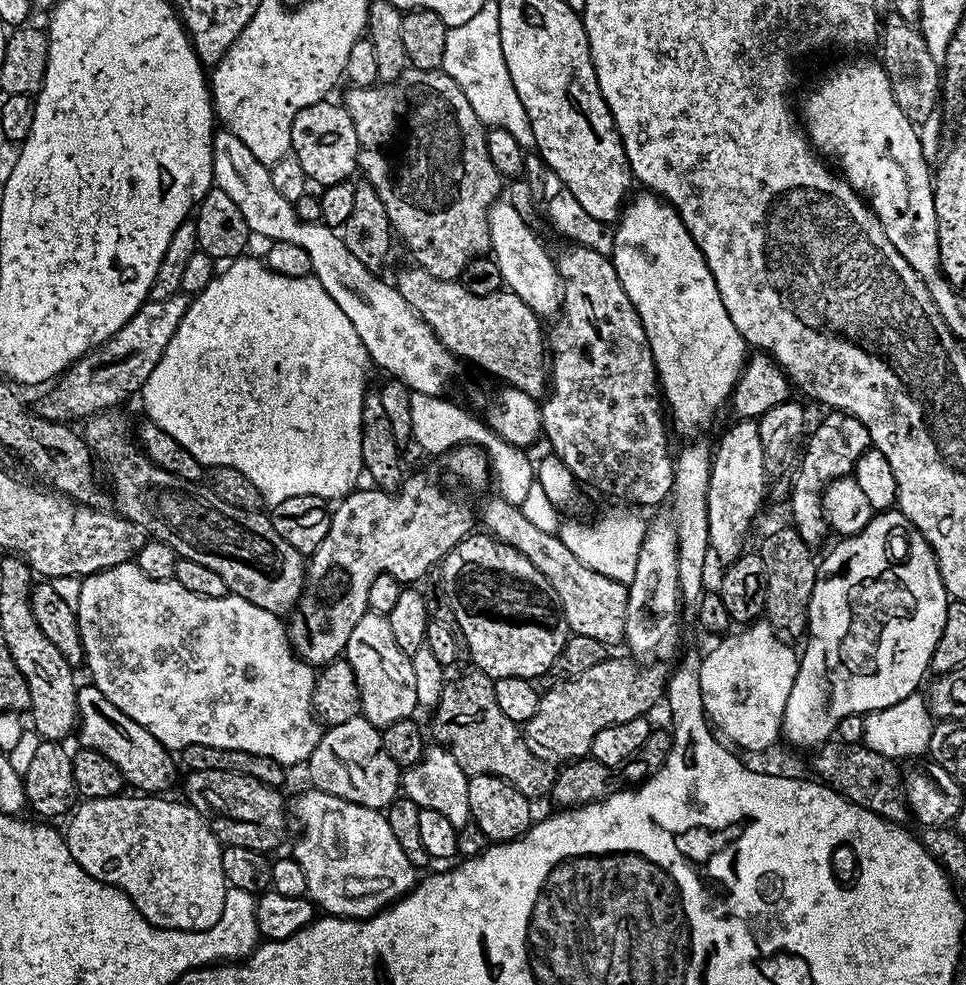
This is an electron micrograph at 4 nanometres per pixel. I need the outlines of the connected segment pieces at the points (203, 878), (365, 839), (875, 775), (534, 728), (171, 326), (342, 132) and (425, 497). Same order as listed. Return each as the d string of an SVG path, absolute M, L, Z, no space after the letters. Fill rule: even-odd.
M160 794L128 795L84 800L71 813L67 821L66 839L74 862L78 862L78 866L82 866L82 870L86 870L86 874L90 874L95 880L125 892L142 918L146 918L146 922L150 922L155 928L201 932L214 926L214 922L222 918L228 893L220 839L212 833L211 826L202 818L202 814L198 814L198 810L194 810L186 802L179 799L164 800L168 798Z
M313 787L307 791L298 793L290 800L291 819L295 827L296 824L300 827L300 837L290 852L296 857L298 866L302 866L302 874L306 874L307 897L317 909L325 908L323 911L329 916L363 920L383 912L416 887L418 869L410 862L410 858L406 858L402 846L398 846L387 815L381 809L346 802L334 794Z
M828 740L811 753L815 777L839 792L848 801L878 813L893 823L905 823L907 804L903 801L903 775L897 761L878 754L863 744L850 745L841 740Z
M602 658L590 666L590 670L547 689L538 702L538 710L534 710L534 718L527 722L527 739L537 749L540 747L542 751L557 756L560 762L571 762L591 753L594 734L598 734L598 730L606 730L606 726L618 722L630 722L630 718L648 716L651 708L665 699L669 665L625 659Z
M184 294L145 300L134 318L130 318L118 334L99 348L87 352L47 389L49 392L34 404L35 412L58 424L76 422L72 420L83 422L89 416L115 409L135 392L137 395L143 389L146 378L150 378L154 366L158 366L162 354L166 354L166 346L170 346L170 338L174 338L174 330L178 330L178 322L182 322L189 303L189 297Z
M321 102L303 108L294 118L292 127L291 155L302 162L302 170L306 170L309 181L313 185L327 186L349 179L357 171L358 133L354 130L354 122L343 103L328 104Z
M409 475L396 492L384 492L375 486L367 487L349 492L331 509L330 530L326 530L322 546L310 554L306 564L304 593L300 596L298 607L291 613L292 624L290 620L287 625L293 652L313 666L323 666L341 659L350 633L354 631L354 626L358 626L358 618L368 611L370 585L374 578L378 578L378 574L385 572L401 582L423 581L423 576L432 567L433 571L443 561L445 554L454 550L454 546L458 546L458 542L462 542L473 531L473 513L471 516L458 501L451 500L428 476Z

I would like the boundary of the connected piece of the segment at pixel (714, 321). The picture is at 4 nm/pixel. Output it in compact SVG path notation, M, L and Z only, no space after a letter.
M655 194L633 195L625 203L614 231L610 236L610 259L618 274L618 282L622 282L622 290L630 298L642 326L646 330L648 345L656 363L656 379L658 392L666 405L670 417L670 428L684 440L692 440L684 444L674 456L672 470L672 491L670 493L671 515L677 532L677 564L680 595L686 601L695 602L705 591L704 567L710 561L708 546L708 469L712 467L713 457L710 446L704 440L696 440L708 432L712 419L720 407L729 403L732 390L740 372L746 363L746 345L742 334L738 334L738 326L730 322L730 314L726 314L726 306L722 306L722 294L718 294L718 286L714 282L714 274L710 274L710 266L702 254L702 250L694 242L690 230L682 222L679 214Z

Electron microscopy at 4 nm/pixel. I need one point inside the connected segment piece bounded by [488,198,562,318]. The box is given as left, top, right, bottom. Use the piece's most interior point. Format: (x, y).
(526, 270)

